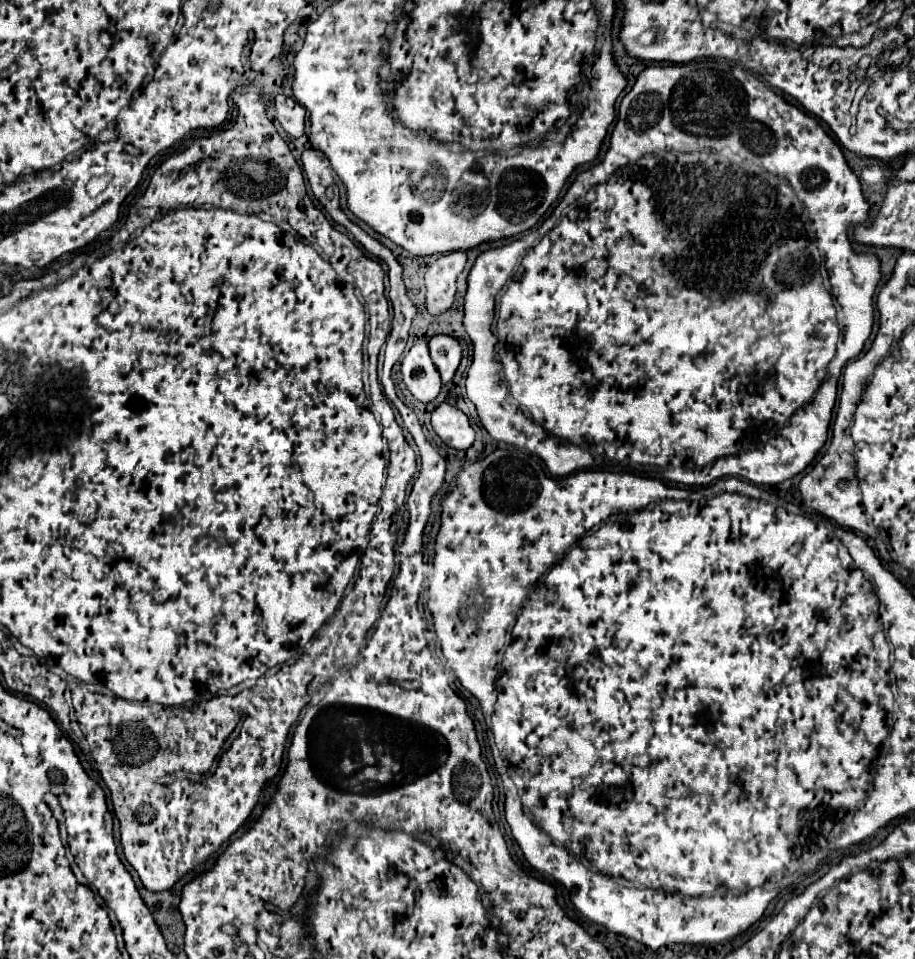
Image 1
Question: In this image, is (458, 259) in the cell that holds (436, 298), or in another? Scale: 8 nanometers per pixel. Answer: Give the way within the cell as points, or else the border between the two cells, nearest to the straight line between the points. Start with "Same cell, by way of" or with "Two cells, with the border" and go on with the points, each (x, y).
Same cell, by way of (444, 276)

